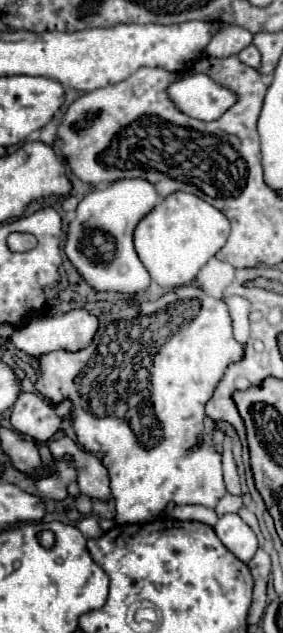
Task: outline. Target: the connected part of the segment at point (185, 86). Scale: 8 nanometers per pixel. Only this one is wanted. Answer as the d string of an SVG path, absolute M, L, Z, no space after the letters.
M207 74L185 76L173 82L167 92L181 112L205 122L219 118L235 102L235 94L215 84Z

